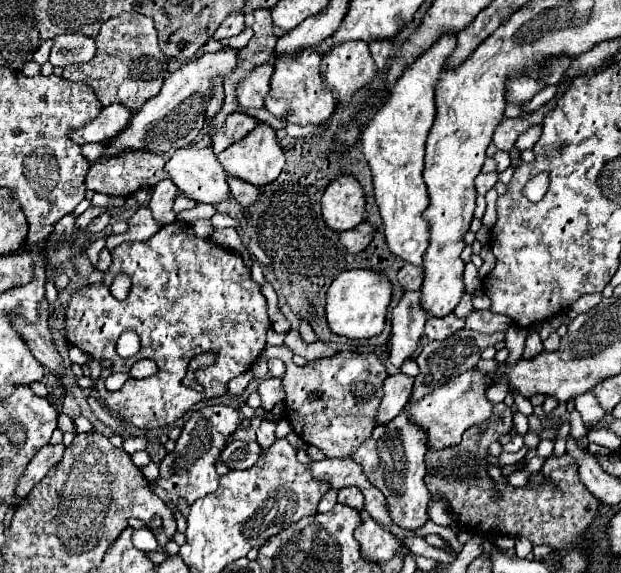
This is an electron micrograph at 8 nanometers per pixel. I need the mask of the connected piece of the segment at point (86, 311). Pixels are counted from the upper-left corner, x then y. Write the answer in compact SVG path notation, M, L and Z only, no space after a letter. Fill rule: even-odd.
M179 220L161 226L161 230L145 242L125 242L113 248L111 256L113 262L105 272L103 280L77 290L71 296L65 312L69 344L81 348L85 354L99 362L107 362L95 384L103 404L127 424L139 430L155 430L171 426L197 402L225 396L229 380L247 372L257 362L259 354L265 348L265 332L271 326L267 316L267 300L261 294L259 284L251 280L251 272L243 264L241 256L217 246L211 238L195 236L191 224ZM117 274L127 274L133 282L129 296L123 302L115 300L109 292L109 284ZM125 330L135 330L141 340L141 350L131 358L121 358L115 352L115 342ZM203 352L215 352L217 360L211 366L195 370L195 378L203 386L203 392L193 392L189 388L183 388L181 380L189 370L189 362ZM143 358L151 358L157 364L155 376L149 376L145 380L129 378L117 392L109 392L105 388L107 376L111 376L113 372L129 372L131 366Z

